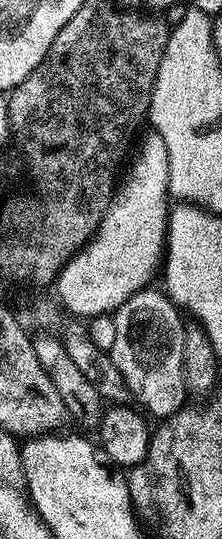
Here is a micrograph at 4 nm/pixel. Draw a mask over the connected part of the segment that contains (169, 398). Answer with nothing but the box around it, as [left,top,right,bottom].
[108,287,188,419]

